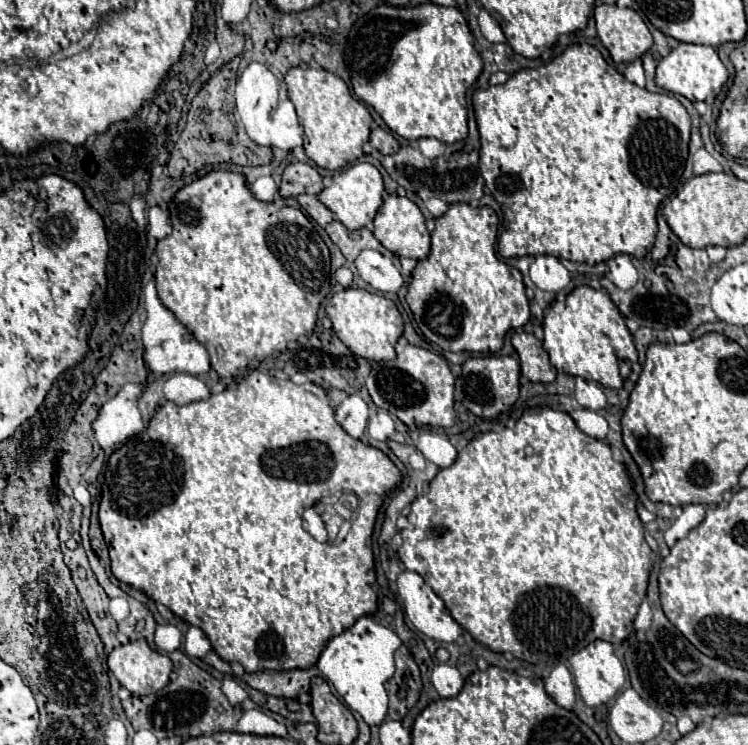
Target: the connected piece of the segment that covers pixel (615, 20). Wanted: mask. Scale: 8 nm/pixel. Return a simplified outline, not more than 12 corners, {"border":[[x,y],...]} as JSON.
{"border":[[600,3],[598,37],[614,63],[640,59],[652,35],[634,9]]}

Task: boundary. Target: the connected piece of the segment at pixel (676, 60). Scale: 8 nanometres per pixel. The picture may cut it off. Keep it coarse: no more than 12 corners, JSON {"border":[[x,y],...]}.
{"border":[[680,43],[656,83],[688,101],[714,99],[728,71],[710,45]]}

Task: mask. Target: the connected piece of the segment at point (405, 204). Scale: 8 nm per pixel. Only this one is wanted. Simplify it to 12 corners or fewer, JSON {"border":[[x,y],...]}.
{"border":[[386,197],[374,237],[398,257],[430,253],[424,215],[408,197]]}

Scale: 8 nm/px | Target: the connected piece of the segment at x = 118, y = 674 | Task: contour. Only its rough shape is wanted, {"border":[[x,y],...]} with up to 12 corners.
{"border":[[146,639],[114,647],[108,667],[134,695],[158,693],[168,655]]}

